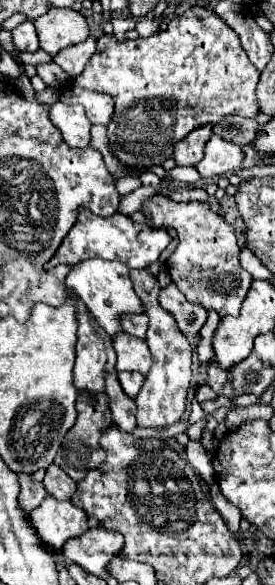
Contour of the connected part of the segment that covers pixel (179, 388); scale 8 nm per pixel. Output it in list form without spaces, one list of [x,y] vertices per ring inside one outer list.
[[[131,270],[129,274],[131,274],[137,296],[145,304],[145,314],[149,316],[147,346],[153,354],[153,366],[151,366],[149,374],[145,376],[145,384],[143,384],[139,396],[135,398],[135,402],[137,402],[137,426],[161,430],[165,426],[177,424],[181,420],[185,408],[187,408],[187,392],[189,392],[189,384],[191,384],[191,354],[193,354],[193,350],[191,350],[191,344],[187,342],[187,338],[179,332],[171,314],[167,314],[159,306],[159,302],[157,302],[159,284],[157,284],[157,280],[147,270]]]

